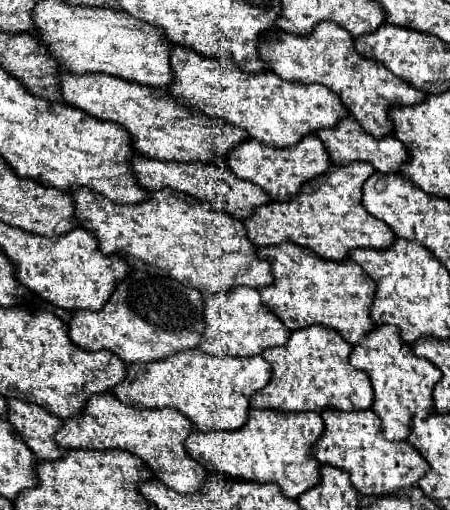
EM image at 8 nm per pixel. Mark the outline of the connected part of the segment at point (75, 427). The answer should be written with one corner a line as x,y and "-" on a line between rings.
94,394
82,416
64,420
62,430
54,436
58,446
70,450
124,450
142,458
156,474
160,482
180,494
194,494
206,482
206,470
186,452
184,442
192,432
192,422
174,408
146,410
122,404
114,394

